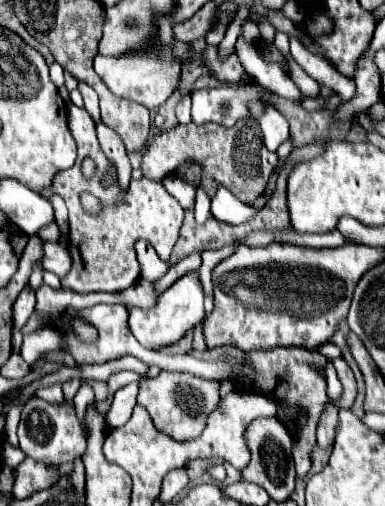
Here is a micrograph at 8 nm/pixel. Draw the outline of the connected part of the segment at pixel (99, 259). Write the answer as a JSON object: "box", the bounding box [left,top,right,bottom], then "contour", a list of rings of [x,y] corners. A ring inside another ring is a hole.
{"box":[52,106,184,292],"contour":[[[70,106],[68,108],[68,124],[70,132],[78,144],[78,160],[70,170],[58,172],[54,176],[52,188],[60,194],[70,210],[70,256],[74,260],[70,274],[62,280],[64,288],[76,292],[98,292],[98,290],[126,290],[140,278],[140,264],[136,260],[134,242],[138,238],[148,240],[162,260],[170,258],[170,252],[178,240],[178,232],[184,220],[184,210],[180,208],[178,200],[168,194],[168,190],[154,180],[140,178],[132,180],[128,192],[122,198],[122,204],[116,204],[118,198],[118,184],[114,182],[110,188],[100,186],[100,178],[106,172],[106,156],[98,144],[96,124],[92,122],[90,114],[84,108]],[[92,158],[96,164],[96,172],[92,178],[82,174],[82,160]],[[88,192],[98,196],[102,210],[100,214],[92,216],[80,208],[80,194]]]}

